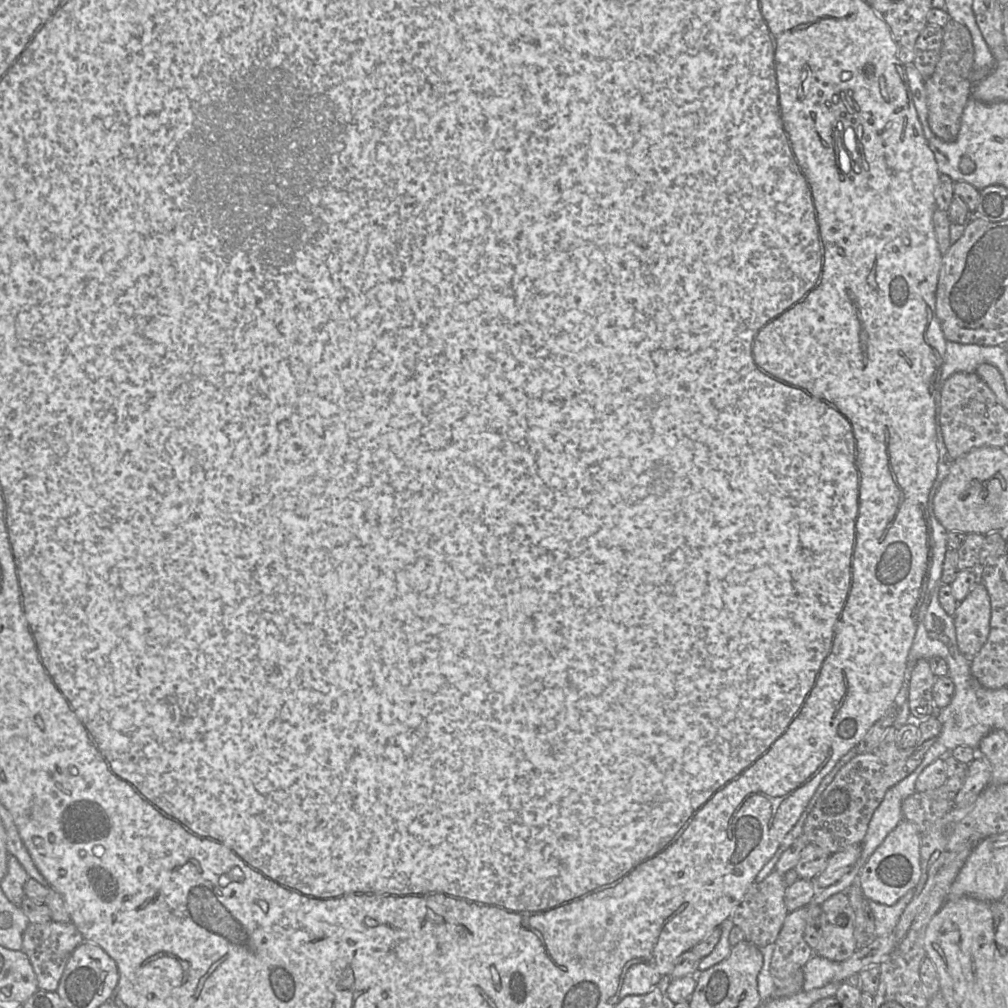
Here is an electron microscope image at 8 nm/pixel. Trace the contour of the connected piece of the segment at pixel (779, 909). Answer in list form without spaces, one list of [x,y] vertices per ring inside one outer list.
[[[776,870],[761,882],[753,883],[748,888],[742,901],[728,918],[743,931],[744,940],[760,949],[774,944],[788,915],[785,905],[786,889],[785,874],[780,874]]]

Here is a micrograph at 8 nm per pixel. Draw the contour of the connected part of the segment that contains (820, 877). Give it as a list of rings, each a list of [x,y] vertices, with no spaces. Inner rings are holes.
[[[858,844],[830,855],[826,867],[814,879],[817,888],[824,889],[840,881],[853,869],[860,853],[861,844]]]

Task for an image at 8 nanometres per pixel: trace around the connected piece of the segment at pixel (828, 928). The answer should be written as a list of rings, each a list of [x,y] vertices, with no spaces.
[[[834,894],[821,905],[821,910],[821,939],[815,954],[843,962],[858,948],[854,936],[855,913],[847,894]]]

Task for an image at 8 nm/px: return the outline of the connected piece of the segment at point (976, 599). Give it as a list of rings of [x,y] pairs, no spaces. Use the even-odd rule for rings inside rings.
[[[978,581],[966,598],[958,603],[954,616],[960,652],[973,659],[985,644],[991,619],[991,603],[985,586]]]

